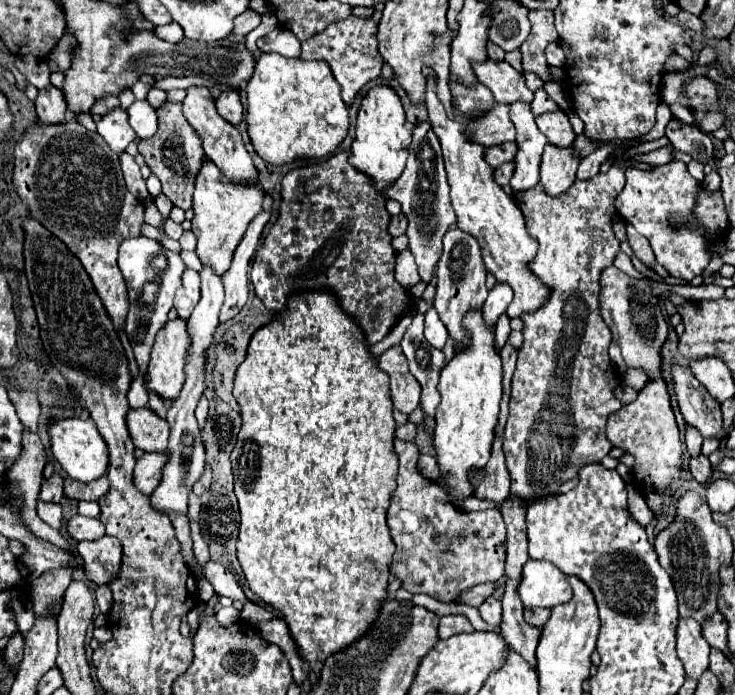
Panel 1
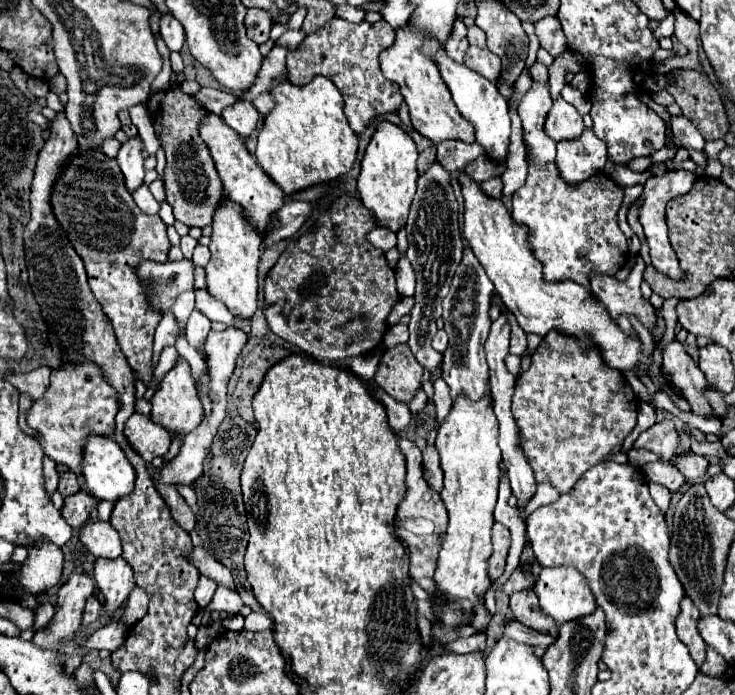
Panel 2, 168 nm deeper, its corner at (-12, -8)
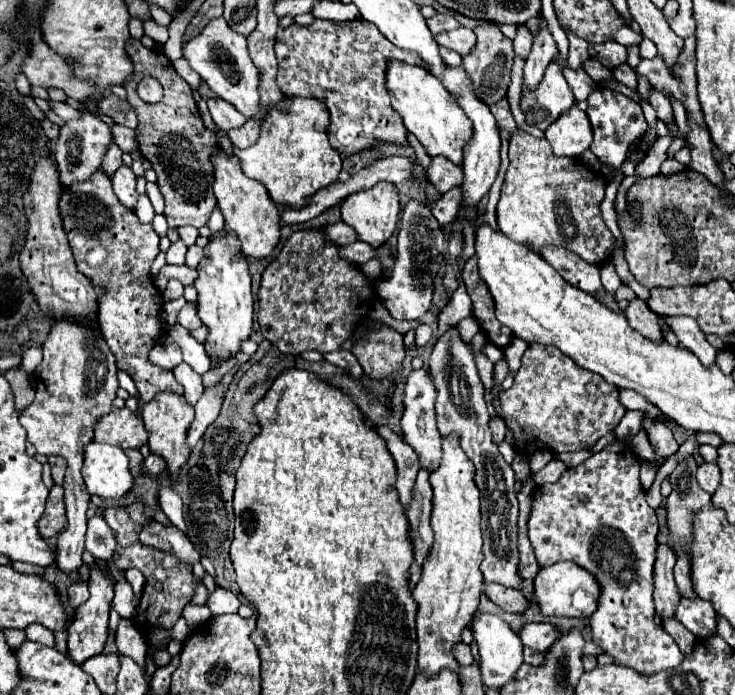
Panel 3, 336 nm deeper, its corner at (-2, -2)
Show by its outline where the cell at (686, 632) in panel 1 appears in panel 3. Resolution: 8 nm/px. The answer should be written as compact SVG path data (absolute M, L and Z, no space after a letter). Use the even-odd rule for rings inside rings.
M658 544L656 562L654 562L654 606L662 618L674 614L674 606L680 602L680 594L674 582L674 564L676 554L668 544Z

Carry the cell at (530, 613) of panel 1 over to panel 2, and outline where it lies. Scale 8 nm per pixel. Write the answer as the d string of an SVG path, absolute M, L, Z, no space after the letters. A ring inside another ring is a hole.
M522 590L522 592L516 592L512 598L510 598L510 608L514 612L514 618L520 620L522 624L526 624L528 628L532 630L538 630L538 632L544 632L548 634L552 626L556 626L556 622L548 616L544 616L540 612L540 606L538 606L538 598L532 590Z

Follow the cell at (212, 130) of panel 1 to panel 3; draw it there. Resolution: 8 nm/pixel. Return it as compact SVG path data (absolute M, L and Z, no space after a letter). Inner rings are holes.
M220 150L214 154L214 194L218 200L218 206L224 214L224 230L228 234L236 234L240 240L240 254L248 260L264 260L272 256L272 250L280 242L280 214L270 206L270 196L266 194L266 188L258 182L242 174L242 168L238 166L238 158L226 156Z

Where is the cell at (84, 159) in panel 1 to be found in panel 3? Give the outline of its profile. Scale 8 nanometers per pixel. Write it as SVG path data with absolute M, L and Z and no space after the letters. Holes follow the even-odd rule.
M98 170L90 180L74 184L70 190L62 192L60 214L78 270L96 286L104 286L108 290L100 298L98 324L118 368L128 372L134 380L140 400L150 402L158 392L184 394L184 388L176 382L170 370L162 370L148 360L148 352L162 336L160 312L164 304L160 290L150 278L150 266L160 252L160 238L152 224L142 224L132 210L126 210L118 202L110 176L102 170Z

